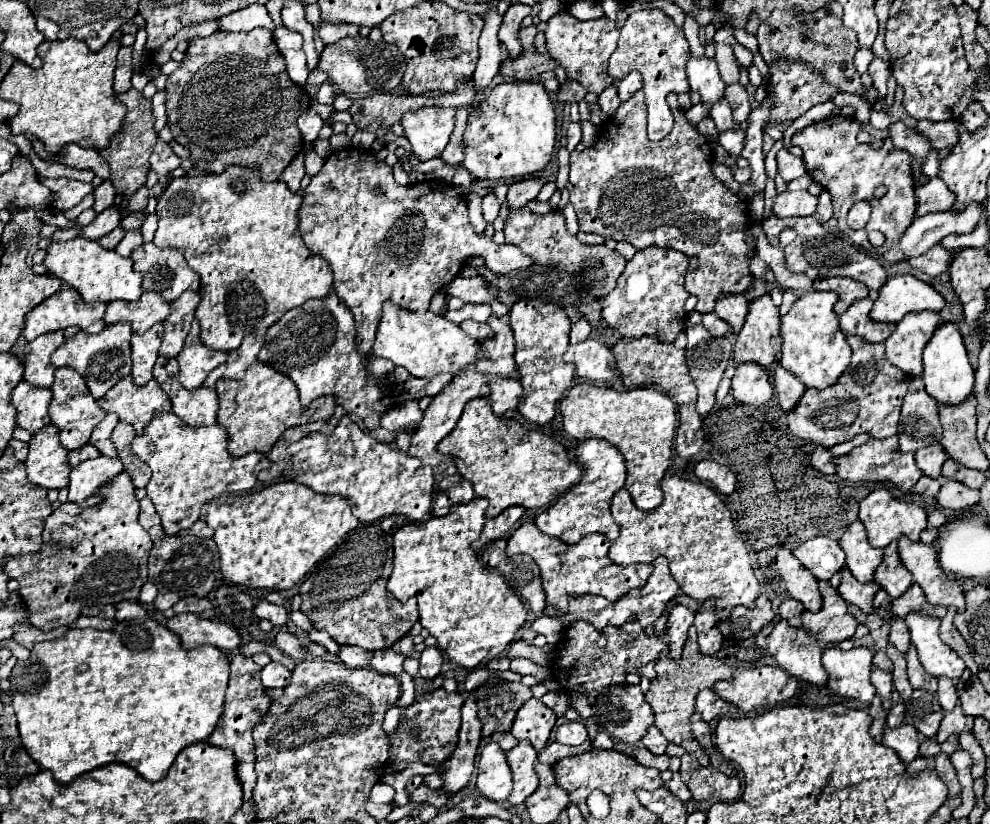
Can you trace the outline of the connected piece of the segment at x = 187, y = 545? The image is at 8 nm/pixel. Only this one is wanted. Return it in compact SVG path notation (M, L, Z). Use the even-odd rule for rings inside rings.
M148 498L140 500L140 526L150 534L154 546L148 560L148 580L156 584L158 596L154 600L156 610L164 612L172 608L180 598L186 596L206 596L220 574L220 556L212 538L198 536L168 536L160 526L160 516L156 514L152 502Z

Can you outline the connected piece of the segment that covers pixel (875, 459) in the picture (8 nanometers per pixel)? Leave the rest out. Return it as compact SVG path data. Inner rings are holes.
M890 436L890 438L872 438L866 444L852 448L844 458L836 460L838 464L838 476L842 480L850 480L850 482L892 482L896 484L902 492L908 492L914 488L914 484L918 482L918 478L922 476L920 468L916 466L914 454L904 454L900 452L898 446L898 436Z

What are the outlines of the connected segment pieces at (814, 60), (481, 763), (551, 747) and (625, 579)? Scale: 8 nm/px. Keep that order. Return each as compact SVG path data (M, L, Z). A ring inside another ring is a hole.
M828 2L816 12L800 10L774 10L768 20L764 20L756 32L758 50L766 64L772 64L776 58L800 60L810 64L816 72L824 76L826 82L832 82L842 92L862 94L860 74L854 68L854 54L858 50L858 40L852 30L842 22L842 10L838 2Z
M488 742L482 748L478 760L478 790L494 802L508 800L512 792L512 772L506 762L504 750L496 742Z
M550 742L544 750L538 752L538 762L552 766L556 760L560 760L564 756L574 756L574 754L588 752L588 750L592 750L590 742L584 742L580 746L564 746L564 744L558 744L558 742Z
M526 520L518 530L512 532L506 552L508 554L528 554L540 568L542 586L546 592L546 602L566 612L568 596L582 594L598 594L608 600L618 600L630 588L640 588L646 584L652 564L636 564L636 566L616 566L608 558L610 540L604 534L588 534L578 544L564 544L548 534L542 534L532 520Z

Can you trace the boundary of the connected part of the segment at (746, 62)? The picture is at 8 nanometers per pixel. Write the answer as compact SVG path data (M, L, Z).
M736 42L736 46L732 46L732 48L734 48L734 56L736 56L736 60L740 62L740 66L748 68L748 66L752 64L752 52L750 52L748 48L744 48L742 44L738 44L738 42Z

